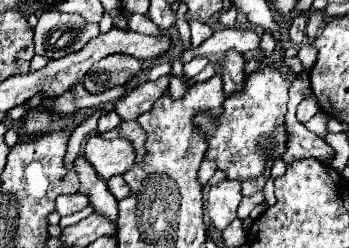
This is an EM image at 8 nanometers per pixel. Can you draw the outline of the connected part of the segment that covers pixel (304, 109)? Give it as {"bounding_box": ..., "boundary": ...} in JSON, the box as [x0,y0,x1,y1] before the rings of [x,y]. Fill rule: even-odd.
{"bounding_box":[296,96,320,124],"boundary":[[[312,96],[312,100],[302,100],[300,104],[298,104],[298,112],[296,112],[296,118],[300,118],[300,122],[302,124],[306,124],[314,114],[318,114],[320,112],[320,108],[318,108],[318,102],[314,100],[314,96]]]}

